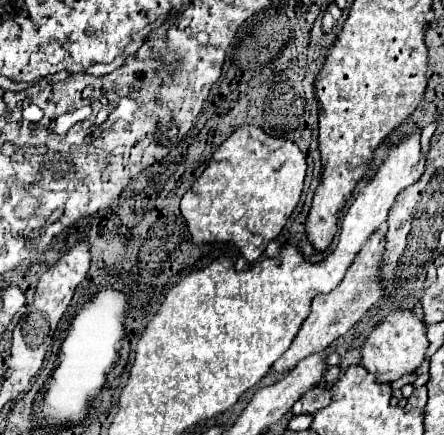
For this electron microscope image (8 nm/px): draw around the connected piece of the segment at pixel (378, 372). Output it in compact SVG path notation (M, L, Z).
M396 310L388 318L384 318L366 338L362 346L362 364L376 376L378 382L394 382L402 376L416 372L426 360L426 350L428 350L426 324L420 322L408 310Z

